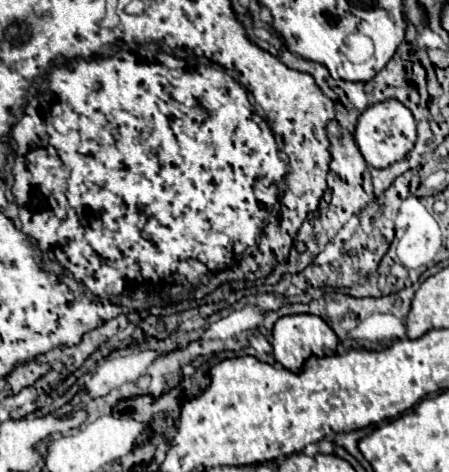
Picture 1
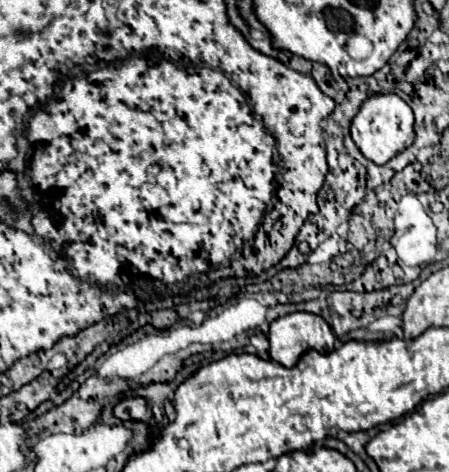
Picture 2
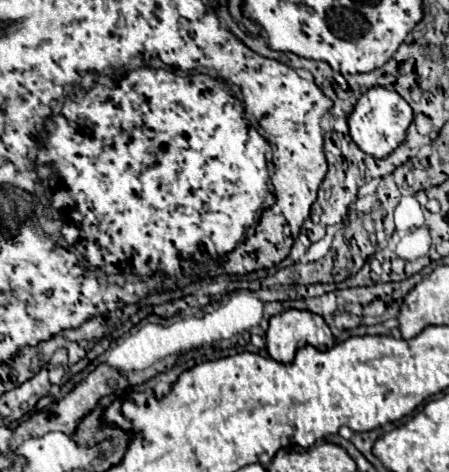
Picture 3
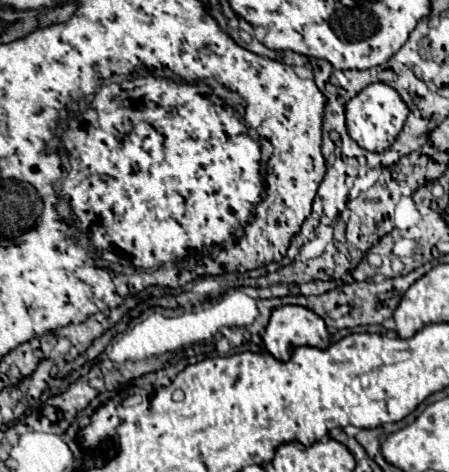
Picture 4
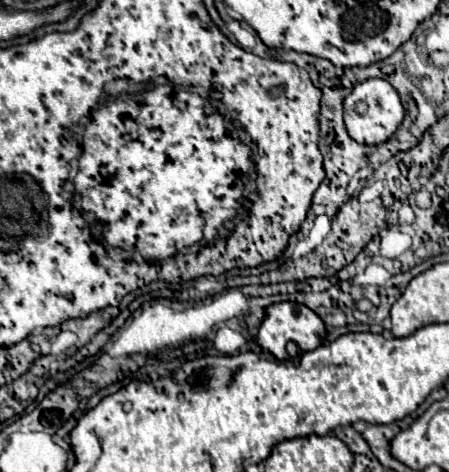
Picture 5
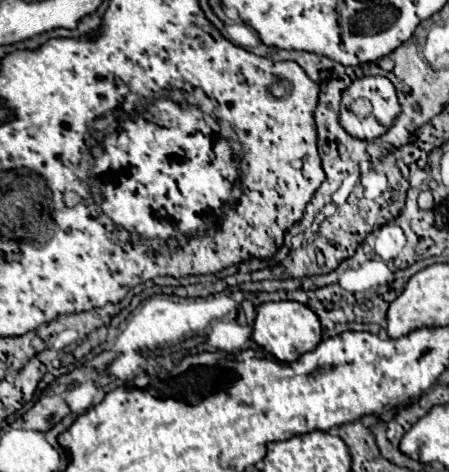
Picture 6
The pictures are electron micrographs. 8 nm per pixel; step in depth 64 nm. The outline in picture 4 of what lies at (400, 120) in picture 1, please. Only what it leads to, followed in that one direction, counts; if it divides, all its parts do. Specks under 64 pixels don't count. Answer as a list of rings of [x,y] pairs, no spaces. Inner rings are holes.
[[[370,84],[366,86],[360,94],[356,94],[348,106],[346,106],[346,126],[350,132],[350,138],[354,142],[358,142],[358,146],[362,146],[368,152],[384,152],[386,148],[392,146],[392,142],[396,140],[396,136],[402,132],[404,122],[408,118],[408,106],[404,104],[404,100],[400,98],[400,94],[382,84]]]

